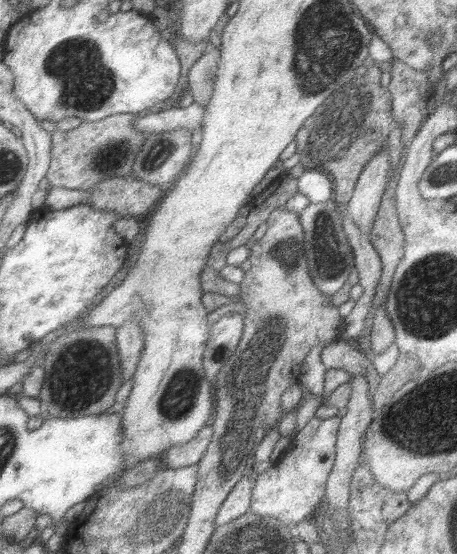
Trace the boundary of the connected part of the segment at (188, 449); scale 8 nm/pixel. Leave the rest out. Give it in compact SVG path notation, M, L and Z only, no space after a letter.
M206 425L198 439L192 439L190 443L184 443L184 445L178 445L178 447L172 447L166 451L166 465L168 469L186 469L186 467L194 467L198 463L202 463L212 439L214 439L214 425Z

